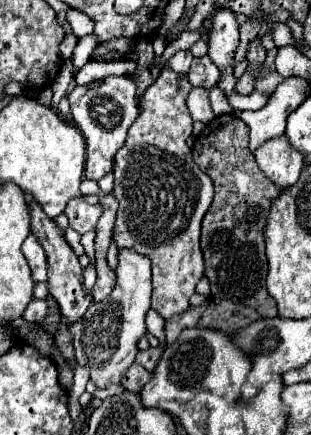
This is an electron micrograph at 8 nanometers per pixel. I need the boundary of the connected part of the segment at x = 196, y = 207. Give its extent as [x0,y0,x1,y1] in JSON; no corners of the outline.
[114,51,214,319]

